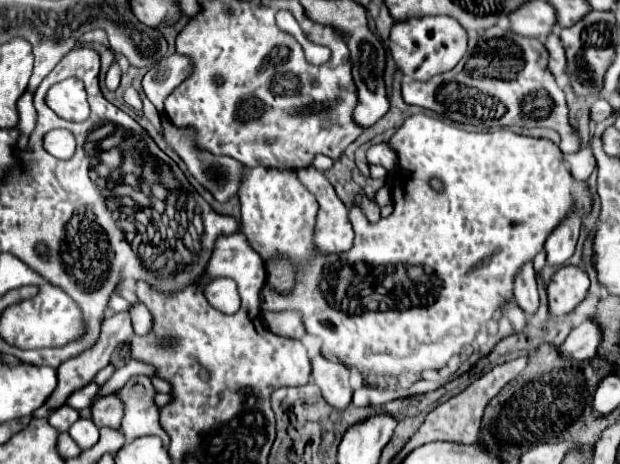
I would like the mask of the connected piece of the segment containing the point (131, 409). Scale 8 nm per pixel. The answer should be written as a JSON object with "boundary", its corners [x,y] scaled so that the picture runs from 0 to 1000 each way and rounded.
{"boundary":[[[213,810],[200,836],[190,841],[200,866],[200,905],[197,935],[203,948],[216,948],[226,940],[255,940],[265,961],[274,957],[268,931],[261,931],[255,905],[255,875],[248,871],[248,836],[239,810]]]}

